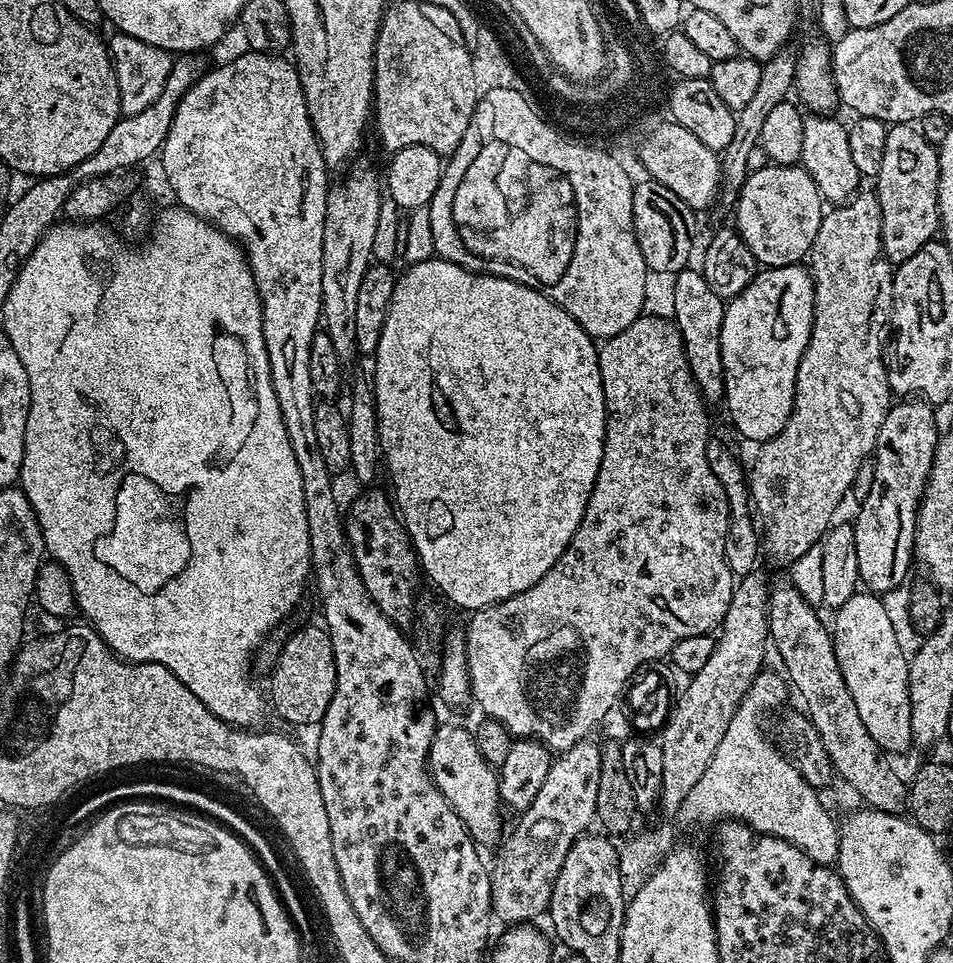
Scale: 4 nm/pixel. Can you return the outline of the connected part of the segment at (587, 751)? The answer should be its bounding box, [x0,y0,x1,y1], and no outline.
[490,738,602,926]

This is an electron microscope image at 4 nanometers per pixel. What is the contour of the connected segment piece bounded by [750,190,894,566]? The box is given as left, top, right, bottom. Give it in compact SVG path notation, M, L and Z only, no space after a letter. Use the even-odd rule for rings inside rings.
M861 191L852 197L847 204L833 207L820 223L818 234L812 243L810 253L810 271L816 286L816 309L814 310L814 322L810 342L802 356L802 362L798 366L796 374L796 397L792 416L786 422L784 429L772 440L763 441L759 445L760 453L750 468L750 500L758 513L759 523L762 525L762 544L768 552L784 566L790 566L802 554L806 554L811 548L817 547L824 539L829 524L833 523L836 507L851 493L854 474L858 474L858 466L869 459L876 451L876 439L878 430L882 430L882 422L886 418L889 408L894 403L894 393L888 385L888 369L886 367L886 340L884 344L884 331L887 333L892 319L892 278L894 275L893 265L884 259L884 249L880 246L880 235L882 234L882 218L880 217L880 203L876 200L875 191Z

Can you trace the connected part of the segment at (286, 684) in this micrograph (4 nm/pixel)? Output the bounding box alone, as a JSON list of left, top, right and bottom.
[272,628,336,725]

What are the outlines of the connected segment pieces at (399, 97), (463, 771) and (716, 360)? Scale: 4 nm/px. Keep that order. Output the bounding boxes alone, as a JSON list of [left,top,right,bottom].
[[374,12,478,154],[427,723,502,846],[670,270,726,405]]

